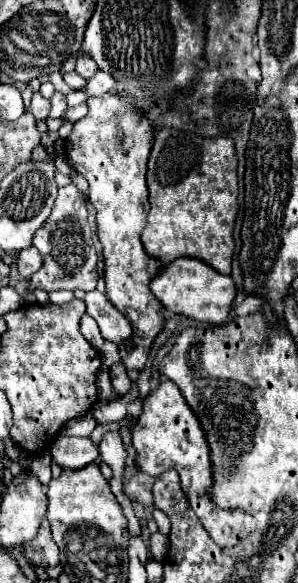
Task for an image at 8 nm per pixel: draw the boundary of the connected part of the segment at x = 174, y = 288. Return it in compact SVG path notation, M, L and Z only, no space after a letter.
M176 258L172 264L164 266L150 282L150 290L164 308L206 324L222 324L236 296L236 288L230 276L218 274L214 268L208 268L208 264L196 258Z

